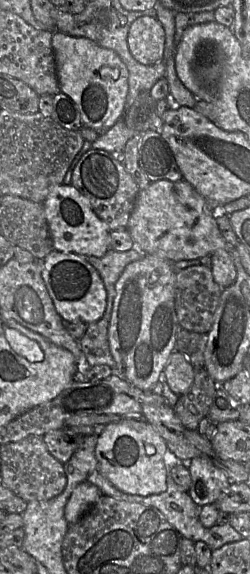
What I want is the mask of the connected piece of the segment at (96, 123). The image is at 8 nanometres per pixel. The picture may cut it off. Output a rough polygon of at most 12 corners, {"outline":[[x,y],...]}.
{"outline":[[54,31],[61,92],[98,133],[122,119],[128,69],[113,50]]}

